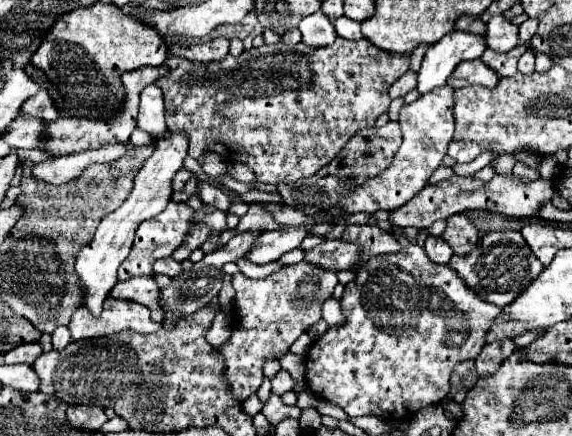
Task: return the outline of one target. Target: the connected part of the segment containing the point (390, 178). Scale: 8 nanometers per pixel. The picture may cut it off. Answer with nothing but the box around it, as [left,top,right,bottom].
[326,85,454,215]

